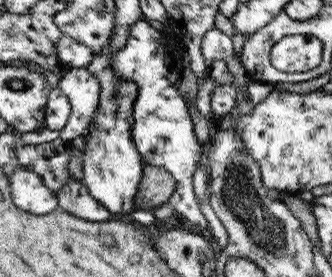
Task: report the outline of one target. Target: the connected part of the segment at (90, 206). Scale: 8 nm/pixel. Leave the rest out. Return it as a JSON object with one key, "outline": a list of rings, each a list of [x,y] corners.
{"outline":[[[77,180],[69,181],[57,191],[57,199],[64,212],[88,222],[106,222],[113,216],[89,194],[88,188]]]}

